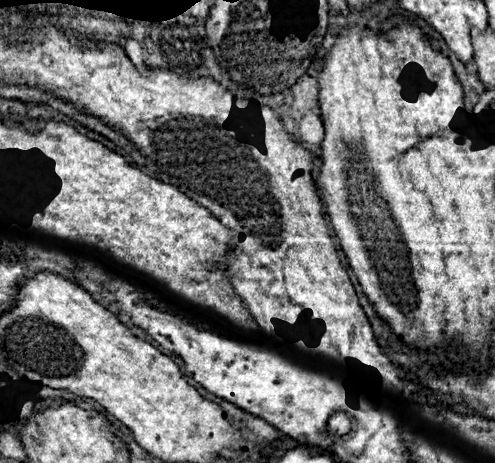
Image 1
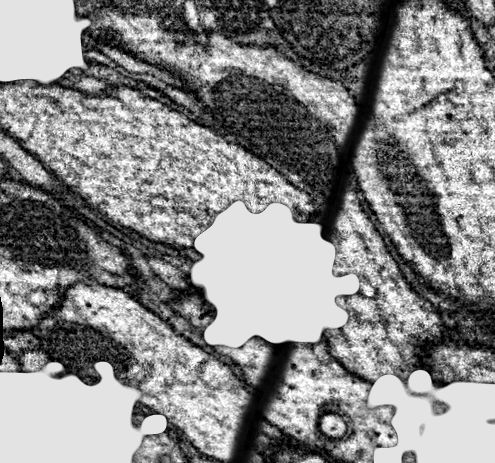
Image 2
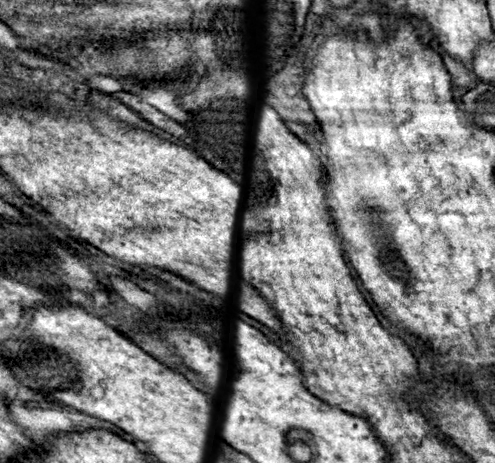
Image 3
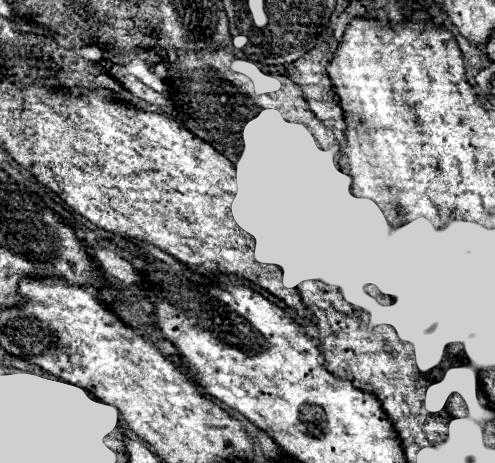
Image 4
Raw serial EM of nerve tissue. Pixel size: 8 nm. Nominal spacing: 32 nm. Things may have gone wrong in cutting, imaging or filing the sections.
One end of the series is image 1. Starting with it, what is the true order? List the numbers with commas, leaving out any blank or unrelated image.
1, 2, 3, 4

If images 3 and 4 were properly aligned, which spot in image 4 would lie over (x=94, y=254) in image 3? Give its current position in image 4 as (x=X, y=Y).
(x=78, y=221)

